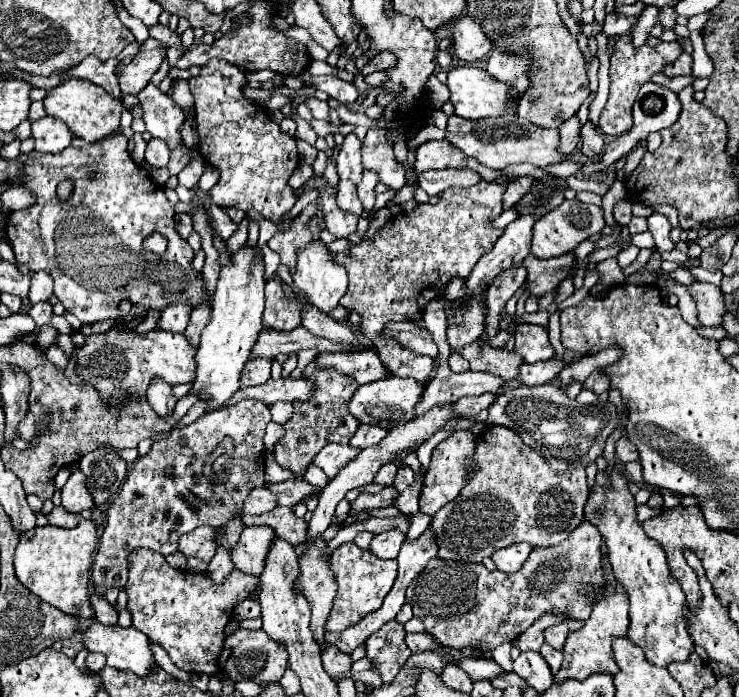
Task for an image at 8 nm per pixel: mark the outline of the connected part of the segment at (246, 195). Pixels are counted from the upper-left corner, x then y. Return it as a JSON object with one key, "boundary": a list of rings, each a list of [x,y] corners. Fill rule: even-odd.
{"boundary":[[[208,61],[206,67],[202,67],[200,75],[190,77],[188,83],[190,83],[190,93],[194,95],[196,129],[200,135],[198,153],[206,157],[206,161],[218,167],[220,171],[220,179],[216,187],[210,191],[214,203],[222,209],[228,207],[236,207],[242,211],[254,209],[268,221],[280,221],[282,215],[286,215],[296,203],[296,195],[288,187],[288,177],[294,173],[294,169],[300,163],[300,155],[296,151],[296,139],[282,133],[280,125],[274,123],[260,105],[250,103],[244,97],[242,89],[246,85],[246,75],[242,69],[230,65],[228,61]]]}

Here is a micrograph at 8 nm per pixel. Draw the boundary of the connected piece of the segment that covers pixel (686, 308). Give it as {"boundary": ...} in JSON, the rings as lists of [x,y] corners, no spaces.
{"boundary":[[[666,279],[666,281],[660,281],[660,287],[662,289],[670,289],[672,293],[676,293],[678,295],[678,309],[680,309],[680,313],[682,313],[682,319],[688,323],[688,325],[692,325],[692,327],[700,327],[700,321],[698,321],[698,317],[696,317],[696,303],[692,301],[692,297],[688,295],[688,291],[686,291],[686,285],[680,285],[680,283],[676,283],[676,281],[672,281],[672,279]]]}

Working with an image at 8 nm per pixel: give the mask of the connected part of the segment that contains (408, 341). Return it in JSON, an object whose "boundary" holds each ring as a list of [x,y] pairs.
{"boundary":[[[388,323],[388,329],[384,331],[388,337],[394,337],[398,343],[402,343],[406,349],[420,353],[420,355],[428,355],[432,359],[436,359],[438,355],[438,347],[432,339],[432,335],[428,333],[428,329],[418,327],[418,325],[408,325],[406,323]]]}

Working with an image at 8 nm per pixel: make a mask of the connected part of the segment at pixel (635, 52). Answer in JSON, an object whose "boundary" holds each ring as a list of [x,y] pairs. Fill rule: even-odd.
{"boundary":[[[618,35],[612,39],[614,39],[614,53],[610,55],[610,95],[600,115],[600,131],[610,137],[618,137],[632,129],[632,105],[636,101],[640,87],[654,73],[660,73],[662,67],[672,63],[676,57],[680,57],[682,47],[678,43],[658,43],[656,47],[642,45],[640,49],[636,49],[632,41],[628,41],[628,35]]]}

